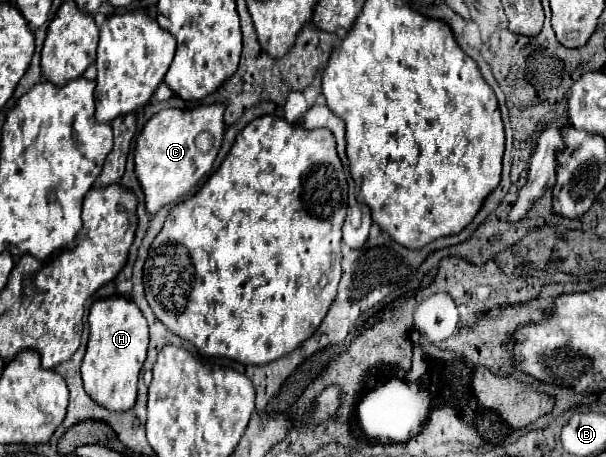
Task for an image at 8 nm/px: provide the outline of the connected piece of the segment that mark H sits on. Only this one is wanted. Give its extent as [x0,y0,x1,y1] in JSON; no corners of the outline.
[82,297,148,411]

